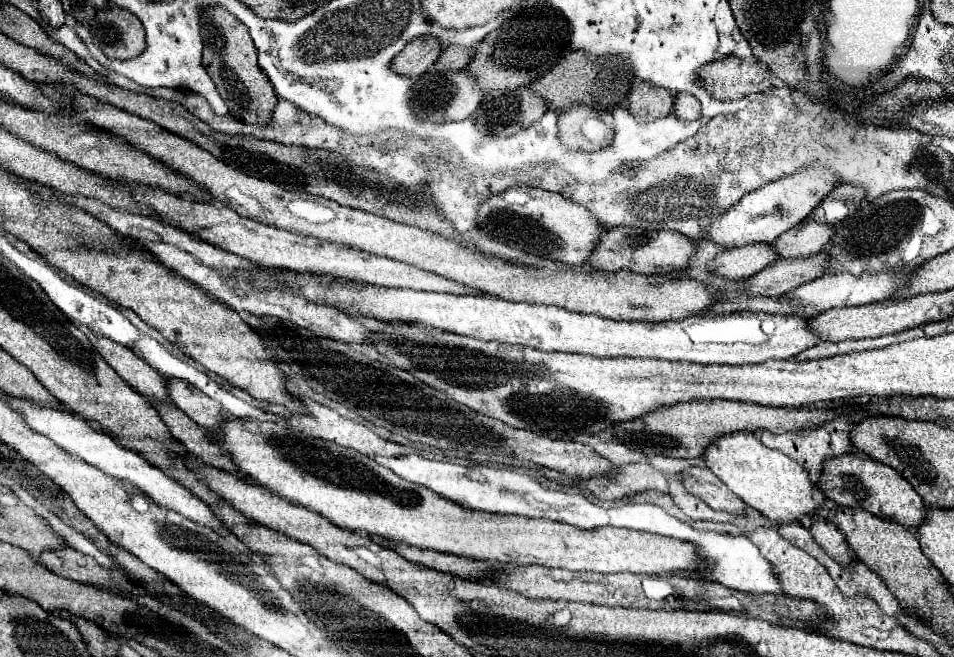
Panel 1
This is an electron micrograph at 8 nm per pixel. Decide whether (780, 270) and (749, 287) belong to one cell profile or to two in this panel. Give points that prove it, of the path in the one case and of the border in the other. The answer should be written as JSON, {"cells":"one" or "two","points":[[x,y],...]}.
{"cells":"one","points":[[764,275]]}

